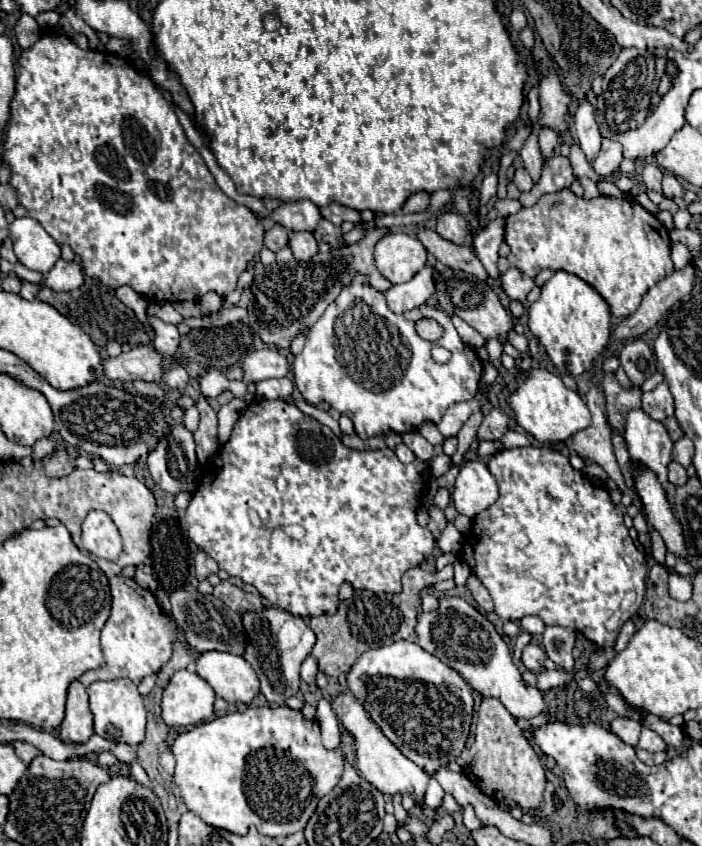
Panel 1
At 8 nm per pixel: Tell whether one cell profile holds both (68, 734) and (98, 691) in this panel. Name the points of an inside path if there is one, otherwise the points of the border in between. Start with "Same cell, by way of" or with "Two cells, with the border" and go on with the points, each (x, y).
Two cells, with the border (86, 687), (89, 699), (89, 706), (91, 712), (93, 713), (94, 733)

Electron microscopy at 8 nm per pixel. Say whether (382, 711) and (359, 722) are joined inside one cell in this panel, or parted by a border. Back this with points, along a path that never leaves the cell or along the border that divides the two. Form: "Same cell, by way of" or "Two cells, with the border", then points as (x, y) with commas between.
Two cells, with the border (347, 691), (362, 703), (367, 714), (381, 728), (383, 734), (409, 760), (412, 760), (430, 775)

